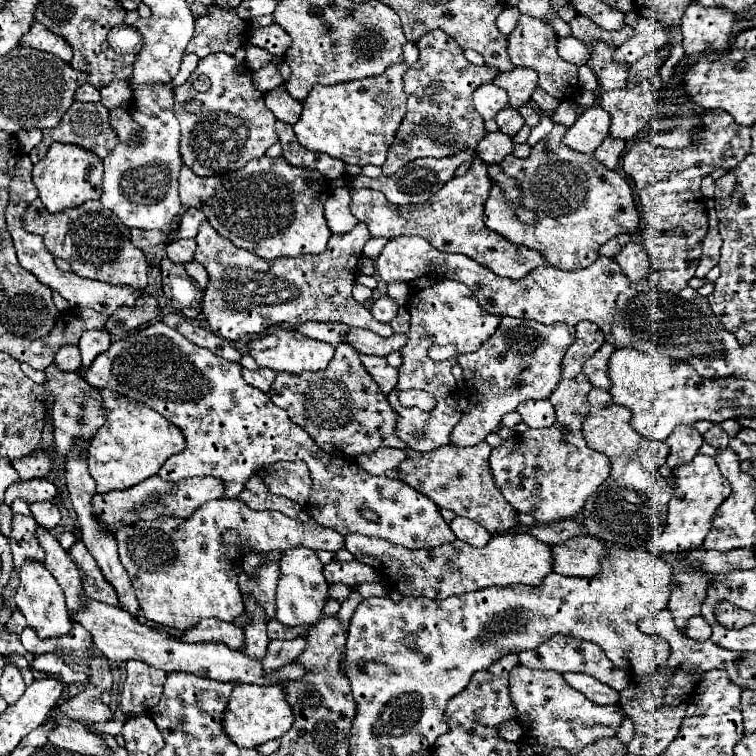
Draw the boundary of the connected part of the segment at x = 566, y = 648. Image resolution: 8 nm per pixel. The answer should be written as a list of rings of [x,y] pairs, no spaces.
[[[555,635],[553,639],[547,639],[545,643],[541,643],[541,647],[531,649],[531,651],[523,651],[519,653],[519,663],[531,669],[553,669],[559,673],[567,673],[567,671],[581,671],[581,673],[589,673],[591,677],[599,679],[601,683],[613,687],[615,691],[621,691],[629,685],[629,675],[627,671],[615,667],[607,655],[601,651],[599,645],[589,643],[589,641],[577,641],[577,639],[569,639],[565,635]]]

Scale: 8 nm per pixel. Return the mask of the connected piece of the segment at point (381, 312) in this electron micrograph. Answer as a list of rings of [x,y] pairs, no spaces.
[[[381,297],[381,299],[377,299],[377,301],[373,303],[371,313],[373,313],[373,317],[375,317],[377,321],[381,321],[381,323],[391,323],[391,319],[397,315],[397,309],[399,309],[399,305],[397,305],[395,299],[391,299],[391,297]]]

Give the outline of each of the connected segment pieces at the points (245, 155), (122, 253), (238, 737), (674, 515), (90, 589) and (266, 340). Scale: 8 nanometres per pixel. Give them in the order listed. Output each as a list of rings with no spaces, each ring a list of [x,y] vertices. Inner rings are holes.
[[[213,53],[199,61],[191,77],[175,87],[175,117],[181,123],[181,157],[187,167],[199,177],[223,175],[245,167],[247,161],[265,155],[267,147],[277,143],[275,115],[267,109],[263,93],[251,83],[251,71],[247,65],[237,65],[231,55]],[[199,75],[207,75],[211,89],[199,93],[193,89],[193,81]],[[187,99],[201,101],[199,113],[185,113],[183,103]]]
[[[35,199],[23,213],[23,227],[29,233],[41,235],[51,255],[65,259],[79,277],[107,281],[113,285],[147,287],[145,255],[131,243],[129,229],[113,213],[105,211],[99,201],[89,201],[61,213],[49,213],[41,199]]]
[[[239,683],[233,687],[227,711],[225,711],[225,731],[239,747],[257,747],[269,739],[281,737],[285,731],[291,729],[295,721],[295,713],[287,701],[283,687],[257,687]]]
[[[697,453],[691,463],[683,463],[675,467],[677,475],[677,487],[675,487],[675,499],[669,501],[669,515],[667,525],[661,535],[653,537],[647,545],[647,549],[655,555],[669,553],[669,551],[691,551],[699,549],[705,535],[713,527],[713,515],[717,507],[729,497],[731,483],[721,475],[715,457]]]
[[[77,541],[77,547],[73,547],[69,551],[69,555],[77,563],[77,567],[79,567],[81,575],[83,575],[85,595],[91,597],[91,599],[95,599],[95,601],[101,601],[101,603],[107,603],[107,605],[117,607],[117,593],[109,585],[109,581],[103,577],[99,565],[95,563],[95,559],[87,551],[87,547],[81,541]]]
[[[275,329],[263,337],[255,337],[247,343],[249,355],[257,361],[259,367],[267,367],[273,371],[287,371],[287,373],[303,373],[303,371],[321,371],[329,365],[335,347],[325,341],[311,339],[297,329]]]

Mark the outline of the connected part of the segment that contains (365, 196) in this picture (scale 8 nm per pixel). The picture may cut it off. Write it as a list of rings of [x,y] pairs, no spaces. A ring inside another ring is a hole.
[[[473,159],[473,167],[463,177],[453,177],[445,183],[429,201],[421,205],[393,205],[381,191],[373,189],[353,189],[351,191],[351,211],[363,221],[373,237],[395,239],[401,235],[419,235],[427,239],[435,249],[445,253],[465,253],[477,263],[485,265],[493,273],[511,279],[523,279],[537,267],[547,267],[549,261],[543,253],[529,249],[525,245],[515,245],[503,235],[491,231],[485,221],[485,199],[489,195],[491,179],[487,165],[481,159]]]

